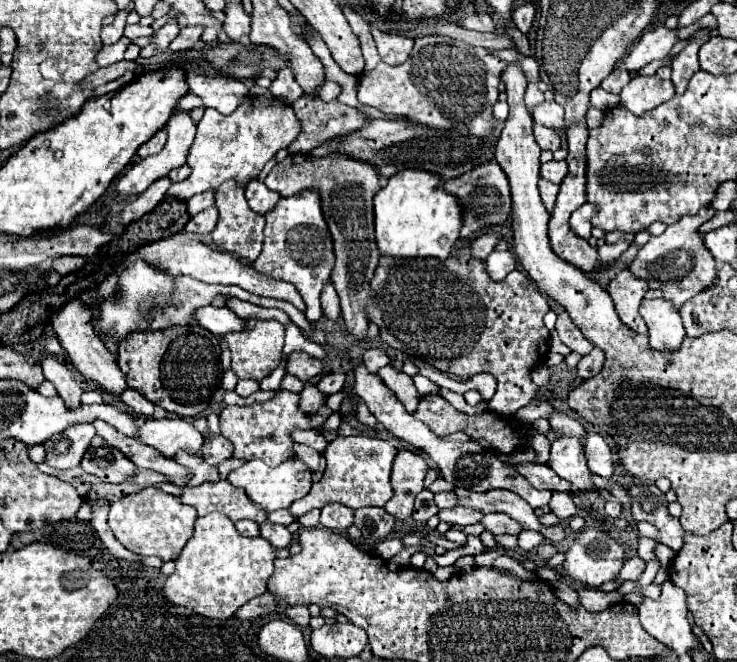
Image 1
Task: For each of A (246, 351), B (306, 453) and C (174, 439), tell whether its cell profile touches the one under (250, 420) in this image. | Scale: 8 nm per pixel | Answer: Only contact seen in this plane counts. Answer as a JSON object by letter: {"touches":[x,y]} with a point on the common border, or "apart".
{"A":"apart","B":{"touches":[292,451]},"C":"apart"}

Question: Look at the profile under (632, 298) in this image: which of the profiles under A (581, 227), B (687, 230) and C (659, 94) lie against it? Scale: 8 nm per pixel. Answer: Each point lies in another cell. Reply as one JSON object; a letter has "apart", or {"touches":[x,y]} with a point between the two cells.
{"A":"apart","B":{"touches":[639,277]},"C":"apart"}

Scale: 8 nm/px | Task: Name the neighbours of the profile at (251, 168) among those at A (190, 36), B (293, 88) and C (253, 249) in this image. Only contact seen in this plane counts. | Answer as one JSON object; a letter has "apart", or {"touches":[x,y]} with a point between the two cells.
{"A":"apart","B":{"touches":[283,101]},"C":{"touches":[231,179]}}

